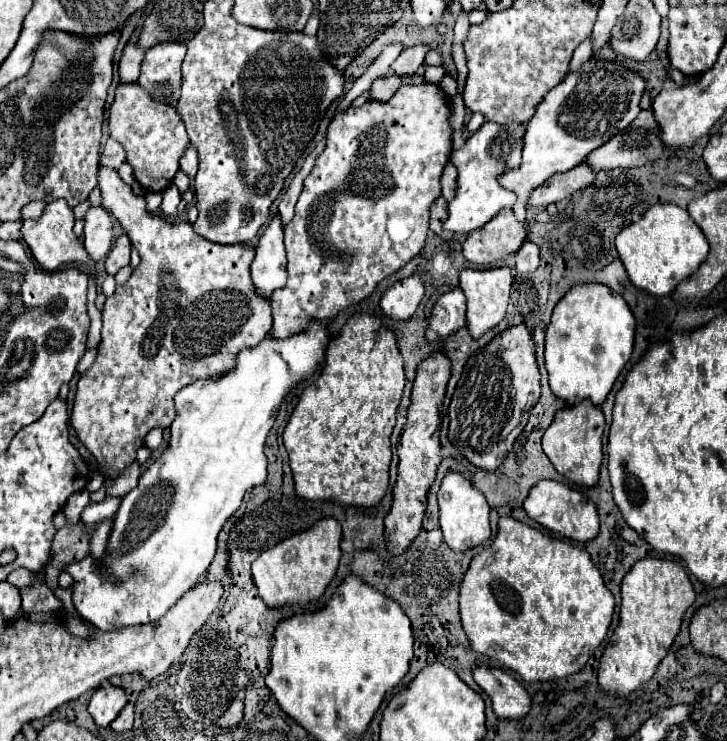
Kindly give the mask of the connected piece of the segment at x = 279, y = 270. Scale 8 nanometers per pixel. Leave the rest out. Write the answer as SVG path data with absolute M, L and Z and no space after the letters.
M275 212L269 226L259 238L259 244L255 248L255 260L251 264L251 278L261 296L271 296L275 288L281 288L285 284L287 258L283 240L283 222L279 212Z

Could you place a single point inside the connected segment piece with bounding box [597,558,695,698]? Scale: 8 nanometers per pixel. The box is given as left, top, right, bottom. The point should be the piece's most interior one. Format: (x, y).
(655, 593)

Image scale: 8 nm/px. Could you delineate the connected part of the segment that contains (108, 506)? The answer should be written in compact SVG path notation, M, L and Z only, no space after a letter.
M105 498L103 502L97 502L97 504L91 502L91 504L87 504L87 508L81 514L81 522L95 524L99 520L105 520L105 518L113 516L115 510L119 508L119 502L121 502L121 498Z

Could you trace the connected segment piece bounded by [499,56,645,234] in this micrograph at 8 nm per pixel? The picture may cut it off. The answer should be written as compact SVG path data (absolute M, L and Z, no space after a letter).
M591 56L577 72L569 74L543 98L525 128L521 164L499 176L499 184L517 194L513 212L527 234L530 233L526 218L527 194L541 186L549 176L575 168L591 150L599 148L629 126L641 112L639 100L643 90L643 78L629 68L607 62L601 56Z

